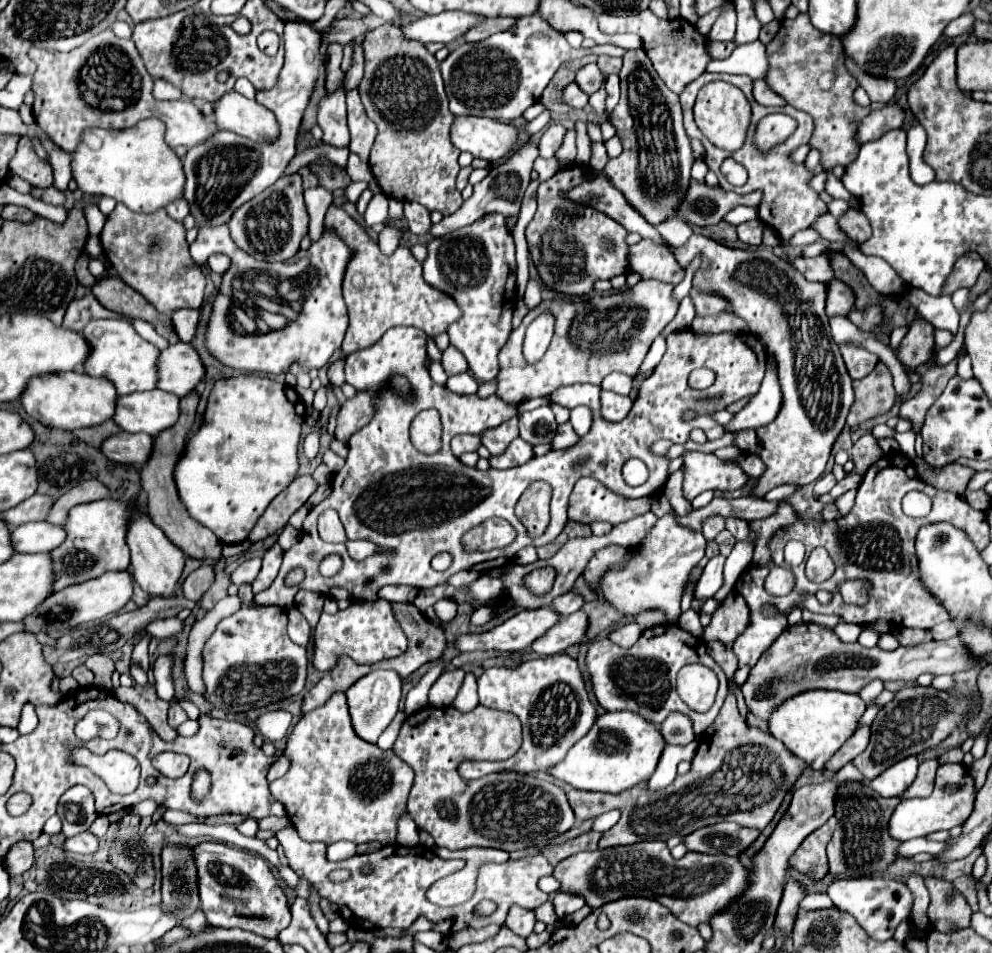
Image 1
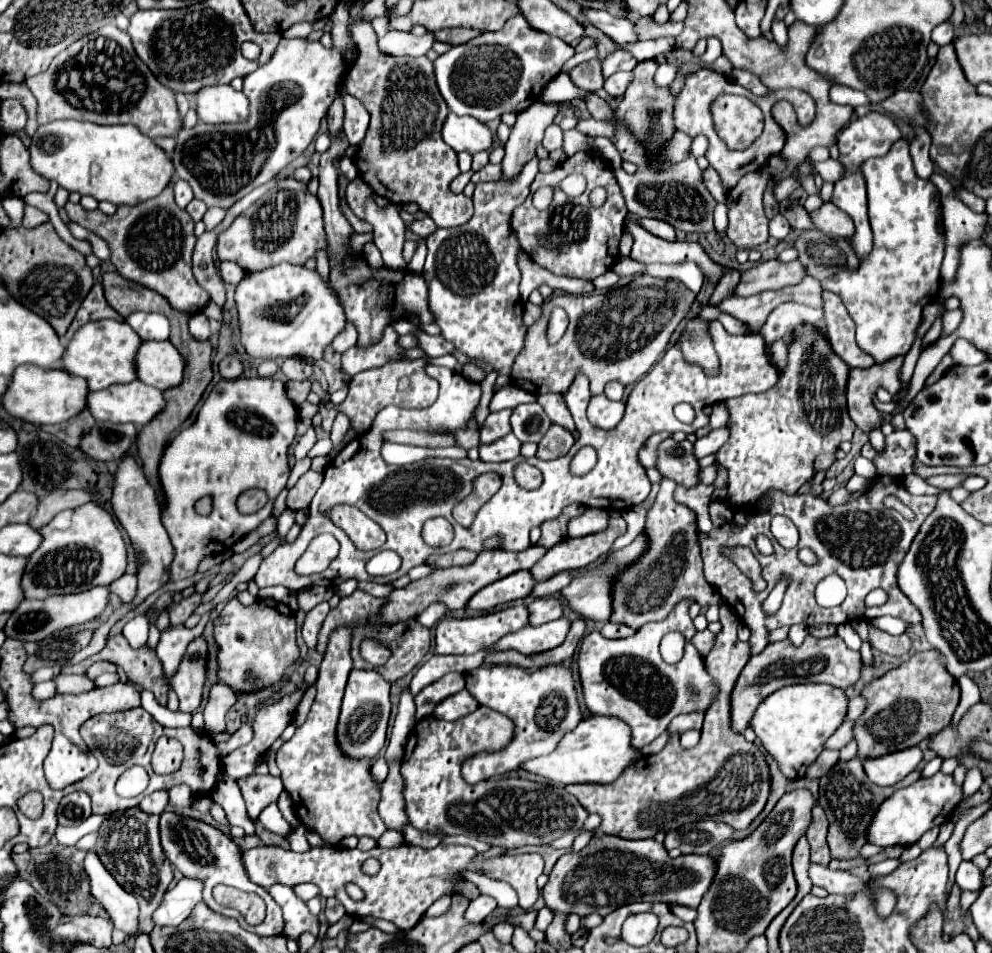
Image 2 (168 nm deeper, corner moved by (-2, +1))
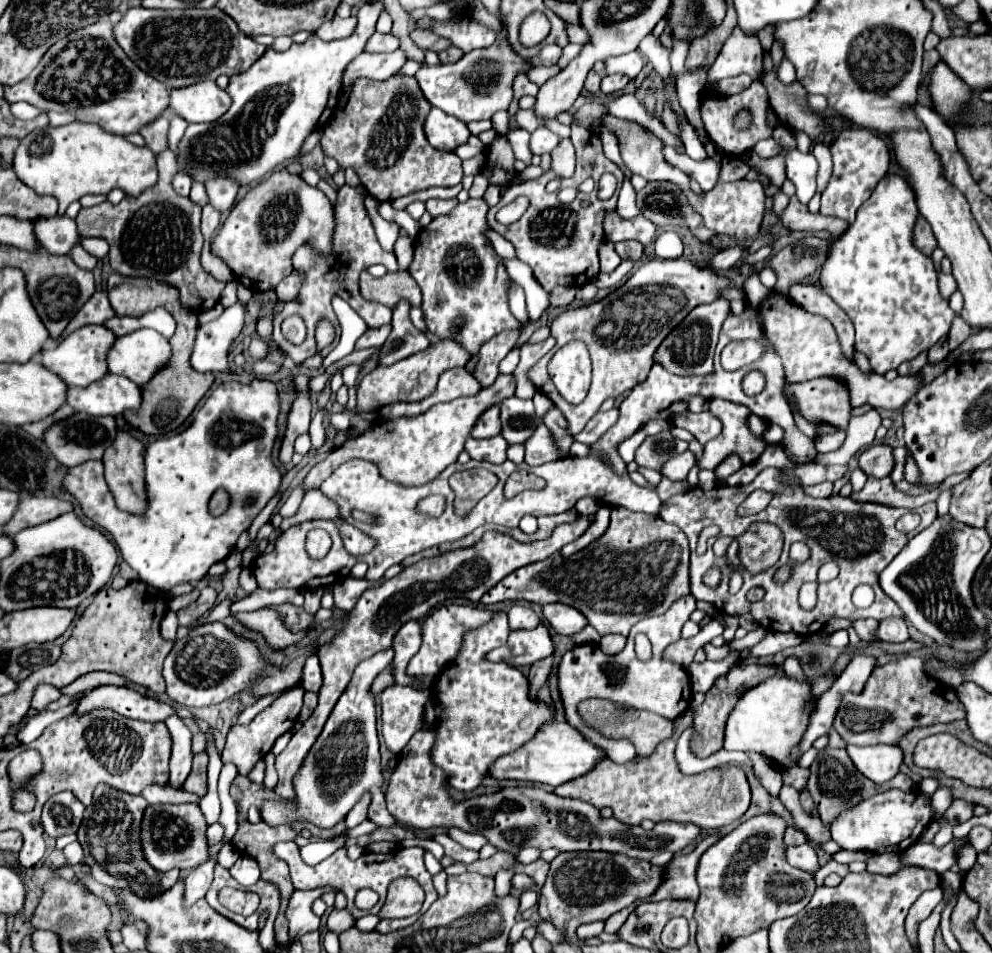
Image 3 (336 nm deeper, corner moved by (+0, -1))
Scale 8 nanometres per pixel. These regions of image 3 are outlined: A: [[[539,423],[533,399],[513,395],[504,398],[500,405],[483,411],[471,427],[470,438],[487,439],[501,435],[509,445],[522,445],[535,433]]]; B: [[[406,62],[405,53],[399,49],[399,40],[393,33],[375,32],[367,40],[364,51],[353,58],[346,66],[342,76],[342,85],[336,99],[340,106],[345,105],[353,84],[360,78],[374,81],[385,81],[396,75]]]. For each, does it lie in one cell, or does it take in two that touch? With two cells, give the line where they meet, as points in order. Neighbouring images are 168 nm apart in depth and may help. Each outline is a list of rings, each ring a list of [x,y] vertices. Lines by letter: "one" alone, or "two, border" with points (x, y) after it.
A: two, border (500, 405), (499, 420), (500, 434)
B: two, border (398, 49), (389, 52), (363, 51)

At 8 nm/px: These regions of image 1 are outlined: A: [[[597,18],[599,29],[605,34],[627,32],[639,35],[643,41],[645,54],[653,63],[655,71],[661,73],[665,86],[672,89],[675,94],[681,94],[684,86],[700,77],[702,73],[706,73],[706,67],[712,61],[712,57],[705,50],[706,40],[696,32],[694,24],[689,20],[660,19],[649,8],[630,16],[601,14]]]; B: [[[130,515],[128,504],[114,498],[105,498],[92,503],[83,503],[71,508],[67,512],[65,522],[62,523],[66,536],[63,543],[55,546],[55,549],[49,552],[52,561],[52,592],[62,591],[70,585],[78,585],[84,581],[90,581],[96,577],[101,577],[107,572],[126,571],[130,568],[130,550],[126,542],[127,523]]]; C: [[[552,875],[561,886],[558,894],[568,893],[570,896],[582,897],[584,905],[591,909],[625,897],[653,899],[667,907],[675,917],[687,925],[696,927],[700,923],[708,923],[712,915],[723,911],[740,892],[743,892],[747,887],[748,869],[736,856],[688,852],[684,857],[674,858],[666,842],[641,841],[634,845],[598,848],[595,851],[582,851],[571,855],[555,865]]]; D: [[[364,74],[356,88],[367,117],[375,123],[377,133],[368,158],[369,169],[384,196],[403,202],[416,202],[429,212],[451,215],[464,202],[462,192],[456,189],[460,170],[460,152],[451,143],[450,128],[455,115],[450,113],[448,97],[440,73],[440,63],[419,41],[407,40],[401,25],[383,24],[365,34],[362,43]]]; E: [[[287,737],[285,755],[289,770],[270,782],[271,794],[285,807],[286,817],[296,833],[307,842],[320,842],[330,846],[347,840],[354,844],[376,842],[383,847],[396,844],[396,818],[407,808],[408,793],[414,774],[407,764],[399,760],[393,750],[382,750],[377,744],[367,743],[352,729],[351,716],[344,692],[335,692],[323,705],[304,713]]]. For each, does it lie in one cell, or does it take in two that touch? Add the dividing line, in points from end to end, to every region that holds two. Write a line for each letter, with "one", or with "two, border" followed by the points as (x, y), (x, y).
A: one
B: one
C: one
D: one
E: one

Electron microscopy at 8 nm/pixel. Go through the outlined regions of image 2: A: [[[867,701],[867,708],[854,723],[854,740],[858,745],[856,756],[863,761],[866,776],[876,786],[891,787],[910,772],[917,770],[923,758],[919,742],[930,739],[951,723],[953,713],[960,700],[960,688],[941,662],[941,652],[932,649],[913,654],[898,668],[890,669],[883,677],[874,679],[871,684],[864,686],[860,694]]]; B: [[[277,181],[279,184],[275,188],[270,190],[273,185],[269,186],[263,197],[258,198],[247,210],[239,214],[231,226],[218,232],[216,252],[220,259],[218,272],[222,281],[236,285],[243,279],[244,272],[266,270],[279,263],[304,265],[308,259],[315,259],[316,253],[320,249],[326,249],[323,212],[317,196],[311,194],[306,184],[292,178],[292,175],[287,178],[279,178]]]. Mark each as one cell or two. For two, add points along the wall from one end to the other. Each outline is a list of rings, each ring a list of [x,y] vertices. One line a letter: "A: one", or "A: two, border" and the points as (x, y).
A: two, border (918, 745), (891, 751), (885, 755), (866, 758), (863, 761)
B: two, border (220, 260), (228, 259), (236, 262), (246, 271)

